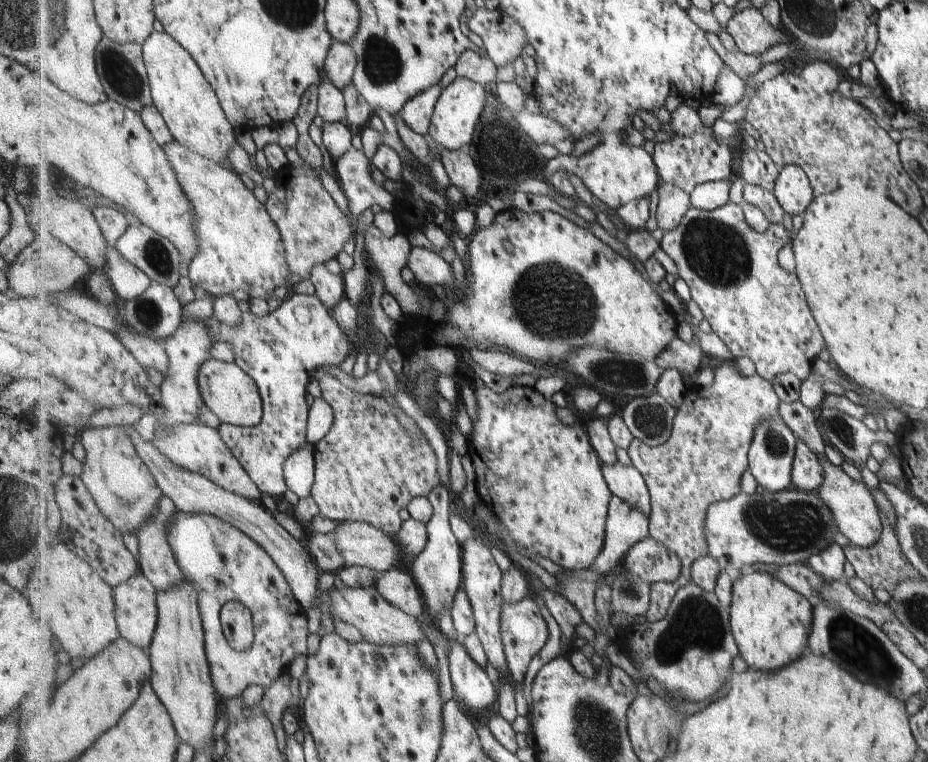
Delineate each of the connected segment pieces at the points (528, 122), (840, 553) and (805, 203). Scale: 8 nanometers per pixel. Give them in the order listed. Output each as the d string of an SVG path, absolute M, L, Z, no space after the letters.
M526 108L514 113L521 129L529 134L535 144L547 144L555 147L559 154L571 154L575 150L573 134L559 122L547 116L533 114Z
M839 544L829 546L825 552L819 552L808 563L819 576L823 576L827 582L844 581L847 578L845 566L847 566L845 550Z
M784 165L775 186L777 202L791 216L806 213L816 198L807 173L798 165Z

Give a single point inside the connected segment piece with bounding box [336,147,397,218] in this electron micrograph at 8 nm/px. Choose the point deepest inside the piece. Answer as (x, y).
(354, 169)

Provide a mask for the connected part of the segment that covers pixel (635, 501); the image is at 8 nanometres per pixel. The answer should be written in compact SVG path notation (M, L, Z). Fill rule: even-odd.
M618 462L617 464L603 464L604 476L608 481L612 494L621 500L629 502L631 506L639 508L650 516L652 512L651 496L645 478L633 466Z

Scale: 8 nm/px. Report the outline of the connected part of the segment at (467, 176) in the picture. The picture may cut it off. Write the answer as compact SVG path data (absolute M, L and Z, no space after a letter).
M440 148L443 165L450 178L450 183L461 188L463 196L473 198L479 194L481 186L481 172L477 167L470 148L461 150L447 150Z

